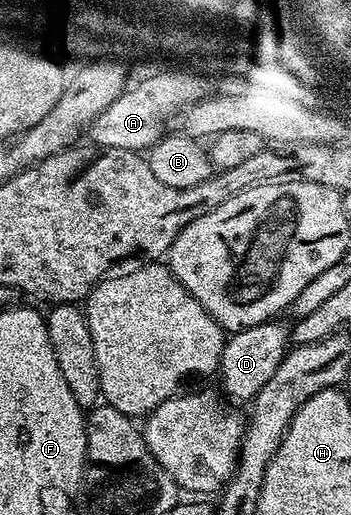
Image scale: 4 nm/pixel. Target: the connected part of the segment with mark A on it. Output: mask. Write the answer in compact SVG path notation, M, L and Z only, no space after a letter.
M165 69L162 73L153 73L146 81L137 86L126 88L125 92L107 107L93 121L87 130L95 144L106 149L136 149L149 151L158 141L166 136L169 120L173 116L184 114L189 106L197 101L203 101L210 96L209 81L197 73L188 73L185 69Z

